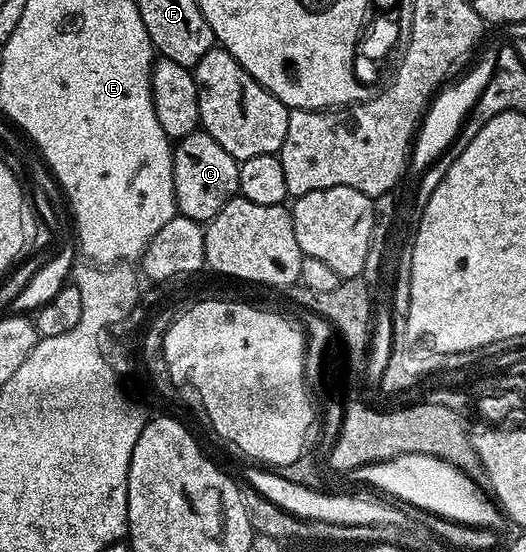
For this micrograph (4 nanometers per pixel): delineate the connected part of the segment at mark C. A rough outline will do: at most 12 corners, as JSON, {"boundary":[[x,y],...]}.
{"boundary":[[201,130],[173,145],[178,212],[210,221],[239,161]]}

